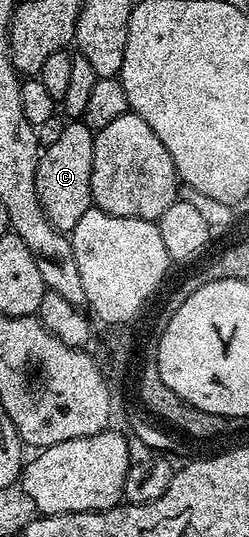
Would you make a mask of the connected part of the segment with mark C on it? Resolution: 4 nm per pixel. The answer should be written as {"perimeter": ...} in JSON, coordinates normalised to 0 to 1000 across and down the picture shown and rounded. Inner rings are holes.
{"perimeter":[[[333,227],[261,229],[233,264],[189,270],[161,285],[145,311],[145,352],[177,397],[237,432],[281,436],[313,421],[313,406],[373,385],[361,317],[378,302],[378,248]]]}

